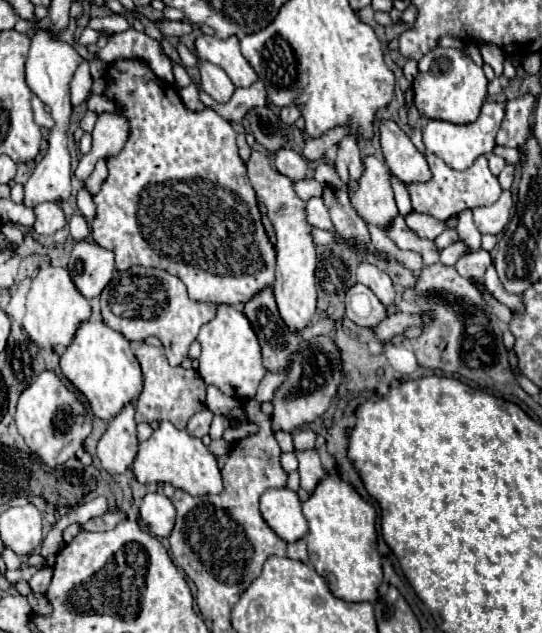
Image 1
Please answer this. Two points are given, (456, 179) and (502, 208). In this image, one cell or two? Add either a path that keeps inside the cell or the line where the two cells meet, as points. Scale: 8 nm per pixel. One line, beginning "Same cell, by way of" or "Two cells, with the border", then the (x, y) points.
Two cells, with the border (474, 209), (477, 207), (491, 206), (492, 204), (494, 204), (494, 202), (496, 202), (496, 200), (498, 200), (498, 198), (502, 195), (503, 191)

